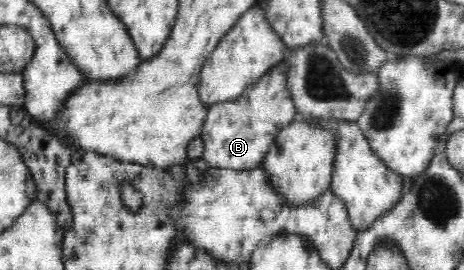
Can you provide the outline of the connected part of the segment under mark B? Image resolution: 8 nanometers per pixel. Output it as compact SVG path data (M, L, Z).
M283 61L248 87L239 99L209 107L200 137L204 143L202 158L211 167L231 170L260 167L277 133L298 118L295 102L287 89L287 71L288 66Z

